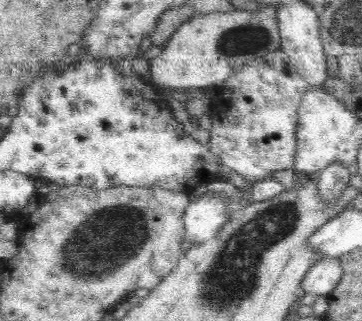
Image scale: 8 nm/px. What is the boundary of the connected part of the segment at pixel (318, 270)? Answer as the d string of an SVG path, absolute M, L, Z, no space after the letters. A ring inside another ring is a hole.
M325 257L315 262L309 272L303 276L301 287L303 292L317 296L327 295L341 280L343 267L339 257Z

